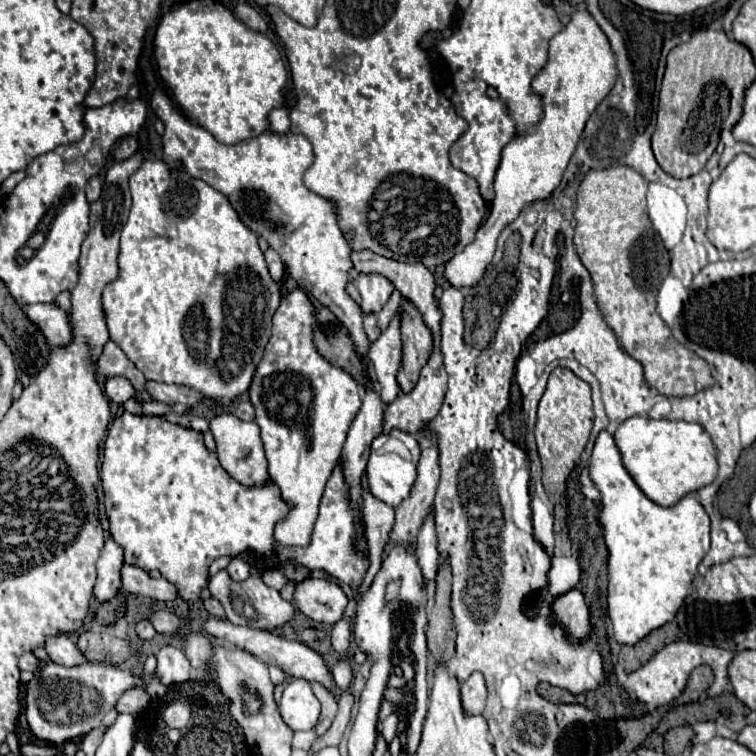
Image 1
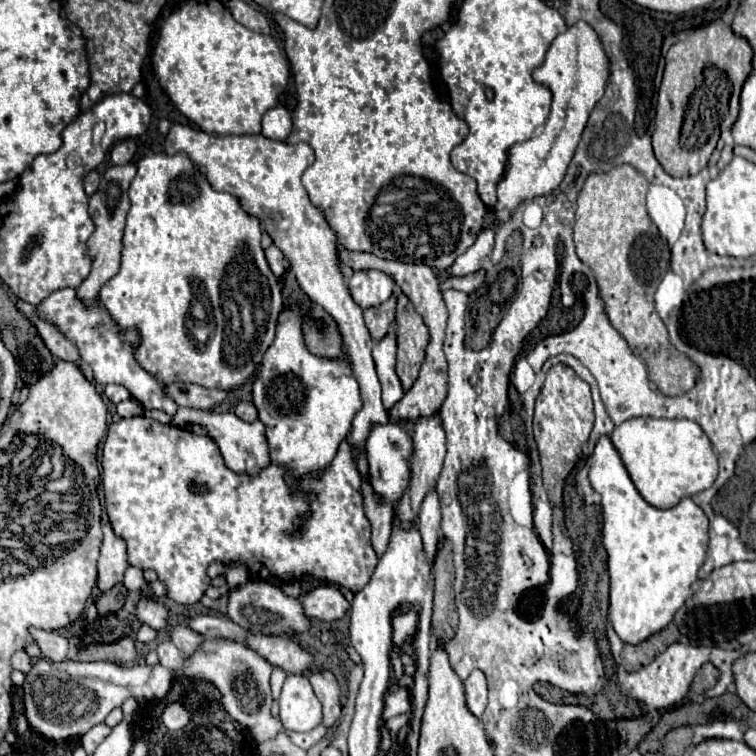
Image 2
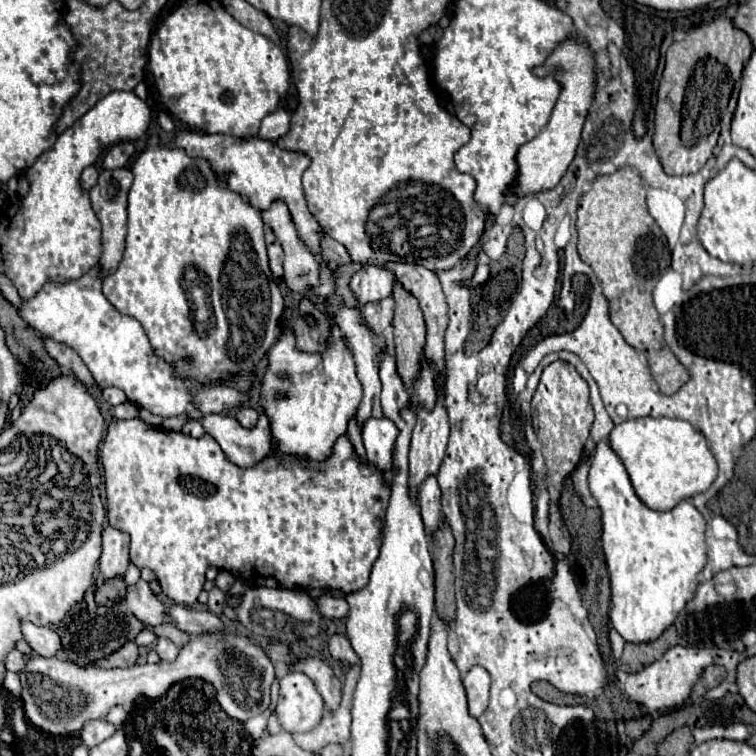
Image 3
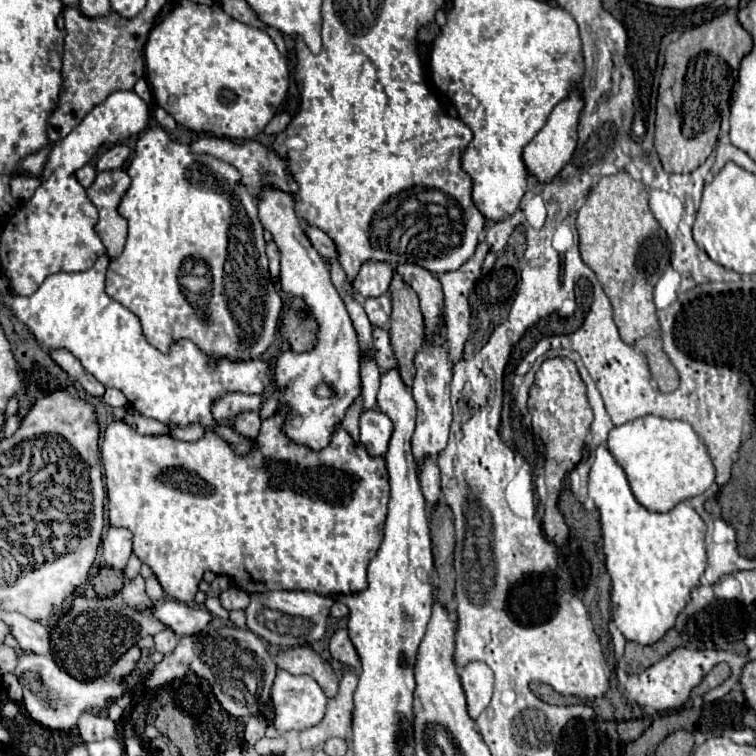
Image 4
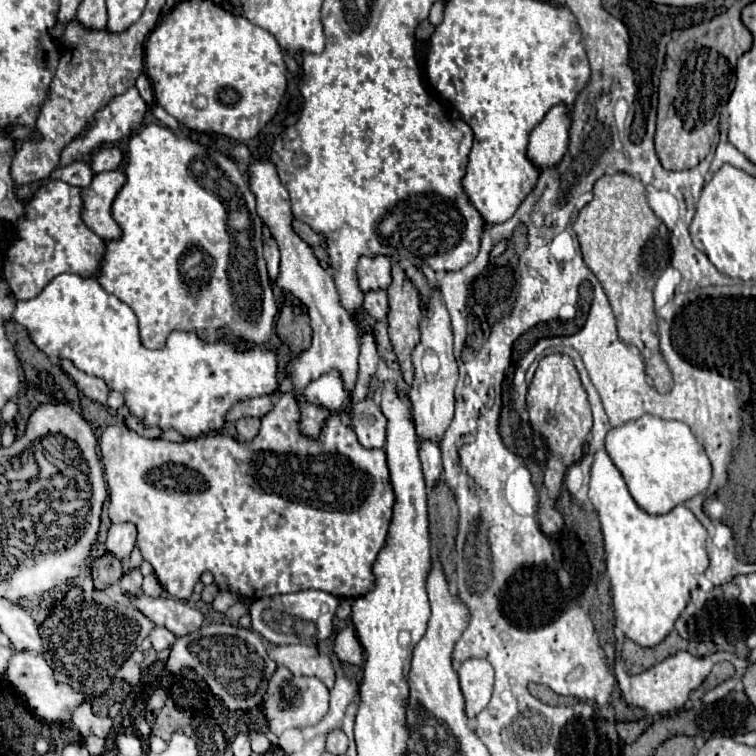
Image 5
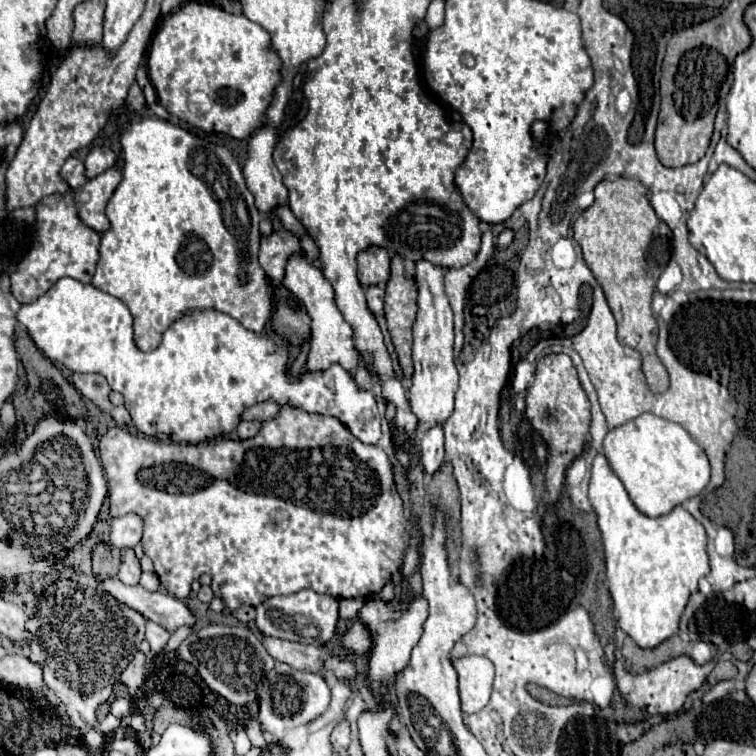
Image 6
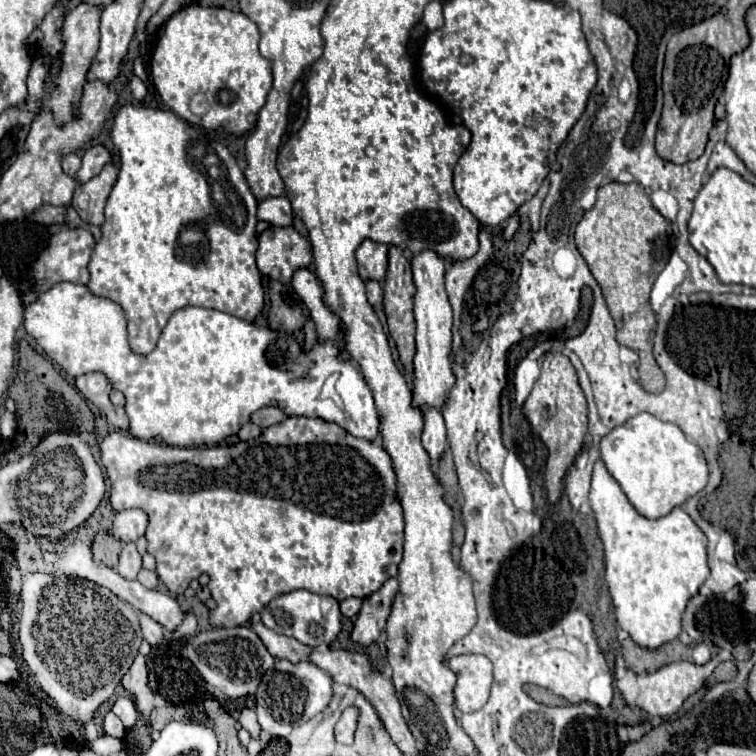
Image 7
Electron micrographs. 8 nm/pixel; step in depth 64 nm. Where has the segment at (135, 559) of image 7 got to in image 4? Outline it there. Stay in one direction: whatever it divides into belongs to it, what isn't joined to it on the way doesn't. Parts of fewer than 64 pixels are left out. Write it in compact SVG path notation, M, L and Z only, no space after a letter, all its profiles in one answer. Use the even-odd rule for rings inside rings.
M136 576L136 578L132 578L132 580L126 580L120 592L122 592L124 602L126 602L128 606L134 606L134 608L140 610L140 612L146 612L146 610L152 606L150 598L148 598L146 592L144 592L144 578L142 578L142 576Z

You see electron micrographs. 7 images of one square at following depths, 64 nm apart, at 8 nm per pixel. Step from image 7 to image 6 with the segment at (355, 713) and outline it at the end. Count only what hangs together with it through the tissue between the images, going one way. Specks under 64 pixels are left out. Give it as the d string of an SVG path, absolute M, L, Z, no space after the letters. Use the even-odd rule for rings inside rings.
M342 720L336 724L332 732L332 744L334 748L346 748L350 744L350 724L348 720Z

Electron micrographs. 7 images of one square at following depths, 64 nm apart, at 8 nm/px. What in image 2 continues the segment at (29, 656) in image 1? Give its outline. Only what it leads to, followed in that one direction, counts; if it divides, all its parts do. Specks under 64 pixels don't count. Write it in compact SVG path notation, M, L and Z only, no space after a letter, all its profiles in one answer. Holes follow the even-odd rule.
M24 650L14 652L14 656L12 656L12 668L20 670L20 672L28 672L32 668L32 660L28 658L28 654Z

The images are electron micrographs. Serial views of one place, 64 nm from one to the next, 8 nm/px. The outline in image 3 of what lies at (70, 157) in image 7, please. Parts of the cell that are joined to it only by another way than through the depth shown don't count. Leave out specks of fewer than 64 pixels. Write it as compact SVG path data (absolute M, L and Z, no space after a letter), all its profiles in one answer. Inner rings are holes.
M88 166L88 168L82 172L82 176L80 176L80 182L82 182L82 186L84 186L86 190L90 190L90 188L96 184L96 180L98 180L98 172L96 172L94 166Z

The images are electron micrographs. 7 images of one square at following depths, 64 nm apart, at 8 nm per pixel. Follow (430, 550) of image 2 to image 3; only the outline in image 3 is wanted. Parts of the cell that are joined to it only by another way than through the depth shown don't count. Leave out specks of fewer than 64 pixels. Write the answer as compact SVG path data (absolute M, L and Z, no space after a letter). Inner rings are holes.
M428 476L418 490L418 502L422 508L422 518L426 532L432 534L442 524L442 510L440 510L440 486L436 476Z

